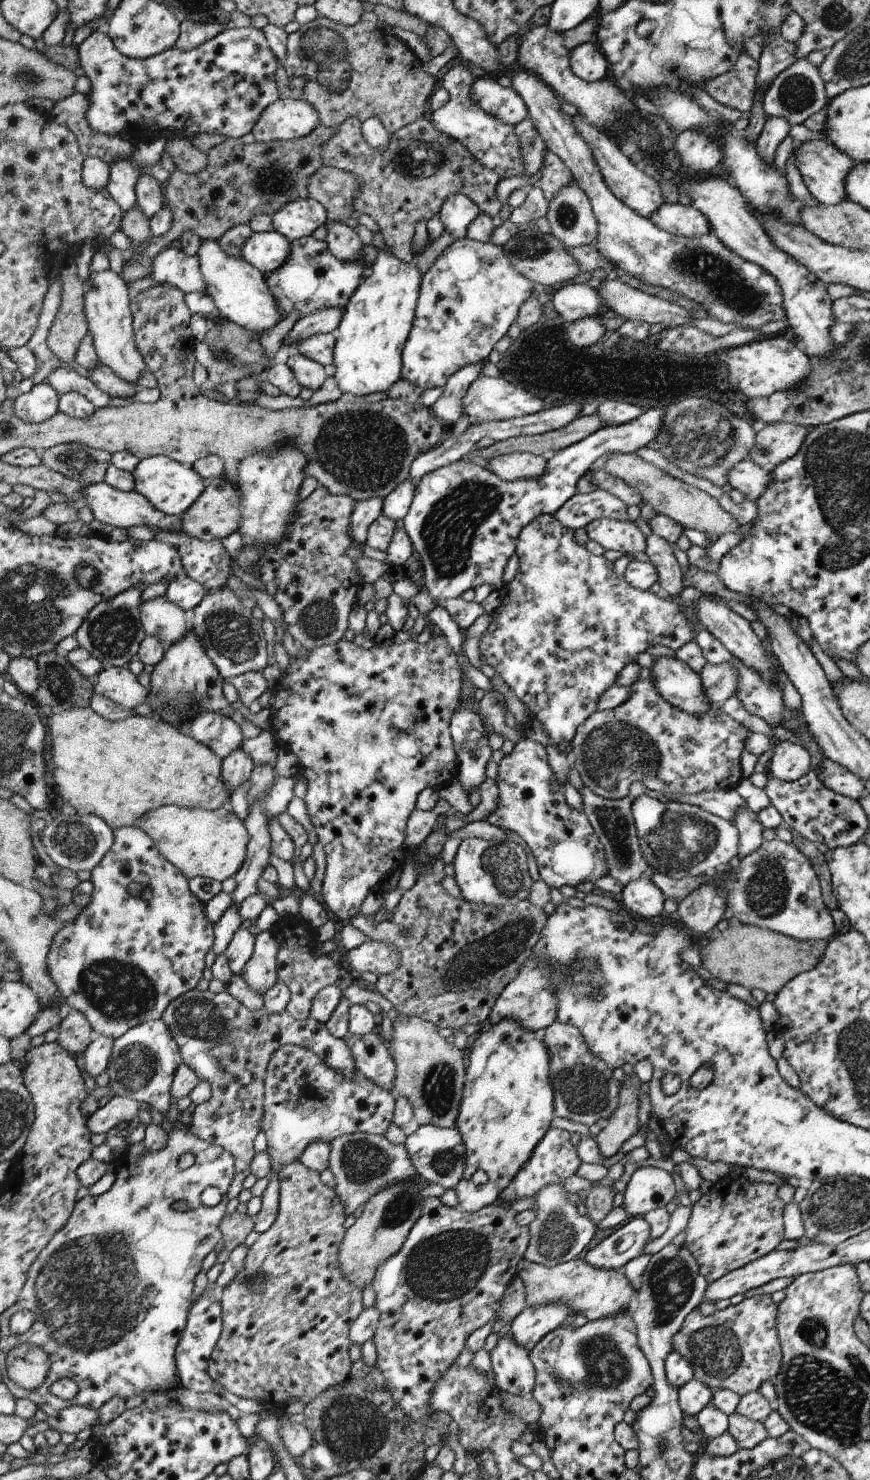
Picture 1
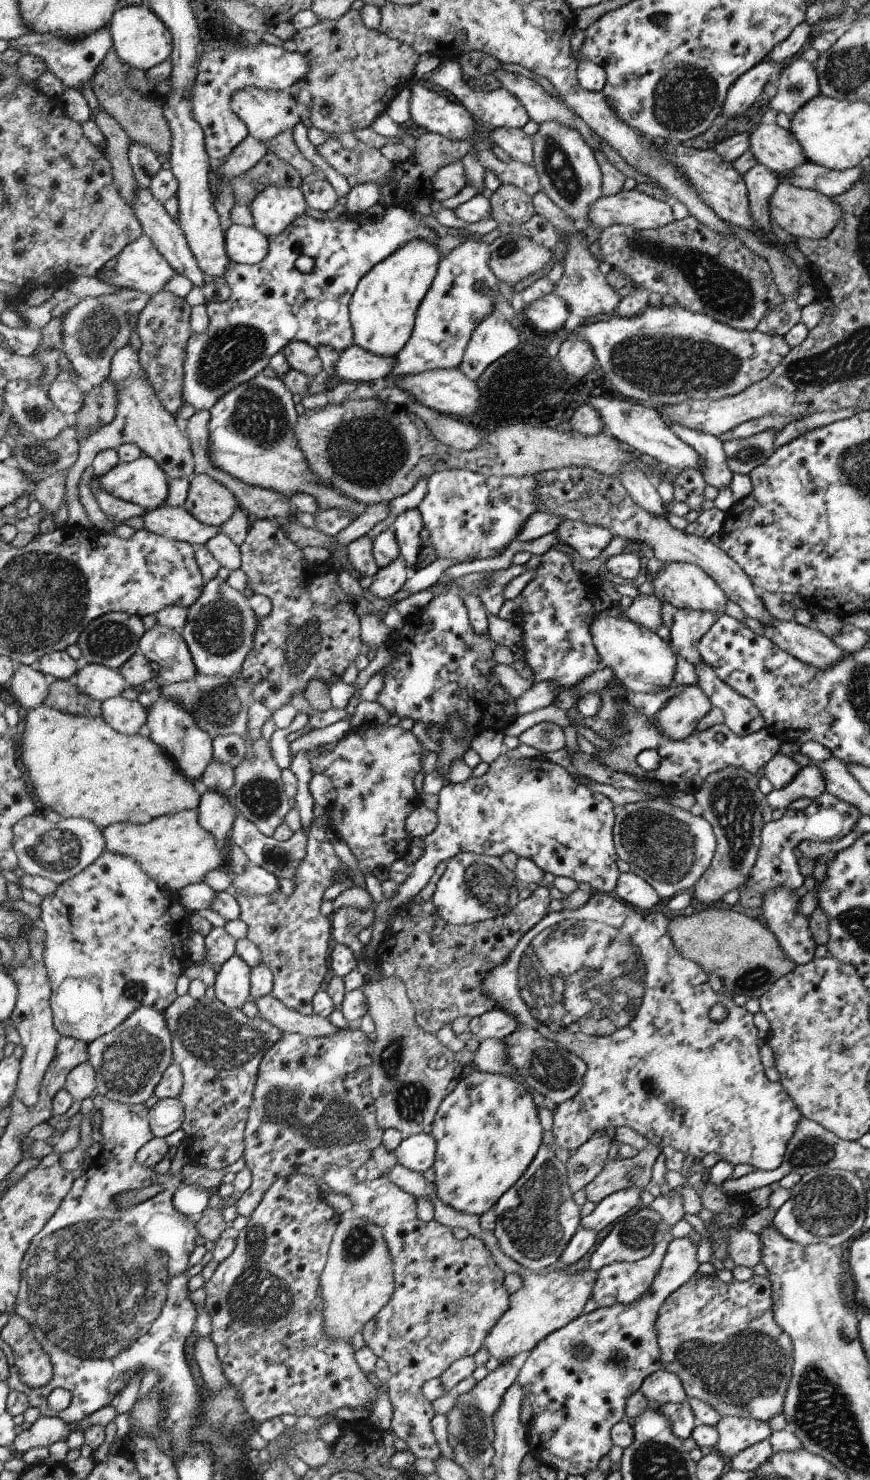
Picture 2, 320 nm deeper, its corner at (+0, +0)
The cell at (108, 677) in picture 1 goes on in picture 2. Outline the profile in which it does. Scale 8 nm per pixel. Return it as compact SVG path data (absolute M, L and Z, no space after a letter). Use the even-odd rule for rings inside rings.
M81 663L76 673L77 687L81 692L102 703L120 696L128 687L119 669L111 669L103 664Z

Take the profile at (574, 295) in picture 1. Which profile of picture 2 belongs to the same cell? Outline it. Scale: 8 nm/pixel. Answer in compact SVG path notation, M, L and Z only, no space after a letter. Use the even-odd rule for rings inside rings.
M550 293L529 305L525 304L521 315L525 322L532 324L534 328L552 333L563 328L570 314L565 300Z

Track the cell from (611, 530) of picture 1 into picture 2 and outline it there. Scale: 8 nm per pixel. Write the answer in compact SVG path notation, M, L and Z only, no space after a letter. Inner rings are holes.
M562 521L555 530L558 547L571 553L578 553L584 560L590 560L599 556L600 552L608 546L614 537L610 530L582 521Z

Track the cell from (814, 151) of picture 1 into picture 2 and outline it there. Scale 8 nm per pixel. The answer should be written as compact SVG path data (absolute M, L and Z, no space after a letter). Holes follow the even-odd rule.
M764 120L751 128L749 150L758 163L778 176L808 161L793 134L776 121Z

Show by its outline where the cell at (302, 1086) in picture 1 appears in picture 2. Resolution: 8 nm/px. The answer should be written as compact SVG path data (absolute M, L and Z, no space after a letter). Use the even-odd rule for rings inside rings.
M348 1027L338 1029L336 1032L323 1037L305 1037L296 1033L284 1033L283 1038L274 1043L272 1047L267 1050L267 1054L263 1056L262 1062L259 1064L258 1072L256 1073L256 1082L252 1104L249 1108L249 1117L246 1121L244 1131L244 1144L245 1149L243 1152L245 1166L251 1172L251 1185L248 1190L245 1190L235 1205L239 1214L242 1216L250 1216L252 1212L258 1208L263 1200L263 1196L270 1190L278 1178L294 1175L295 1173L302 1172L304 1176L309 1176L316 1181L323 1180L323 1176L331 1167L346 1167L354 1171L360 1166L370 1166L371 1156L374 1150L382 1144L384 1130L380 1128L378 1117L375 1115L375 1097L371 1095L370 1089L370 1076L371 1064L373 1061L375 1044L372 1040L368 1039L367 1033L357 1027Z

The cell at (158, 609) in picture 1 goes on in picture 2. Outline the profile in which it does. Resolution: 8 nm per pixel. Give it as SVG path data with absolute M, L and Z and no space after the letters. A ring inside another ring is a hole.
M156 623L154 628L147 630L139 640L138 654L145 656L156 667L156 676L162 679L161 683L179 683L192 678L196 670L191 651L187 647L180 631L172 630Z

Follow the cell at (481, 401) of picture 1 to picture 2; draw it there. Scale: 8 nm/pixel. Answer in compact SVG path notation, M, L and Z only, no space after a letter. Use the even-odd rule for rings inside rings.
M458 367L434 369L398 377L395 380L394 387L405 390L419 403L445 415L468 416L468 414L474 414L477 410L476 408L481 406L478 401L480 396L478 385L473 380L470 380Z

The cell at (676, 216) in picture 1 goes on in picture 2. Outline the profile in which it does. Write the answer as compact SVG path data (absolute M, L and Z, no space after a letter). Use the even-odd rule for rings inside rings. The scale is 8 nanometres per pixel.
M632 189L600 197L589 206L589 224L602 229L628 225L633 229L655 229L674 221L671 202L663 202Z

